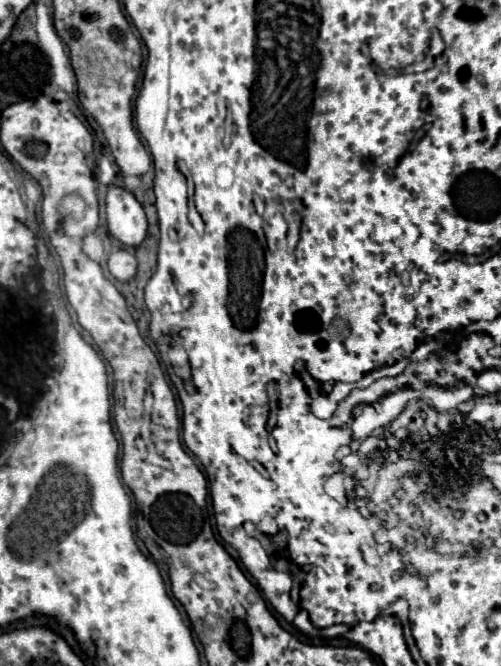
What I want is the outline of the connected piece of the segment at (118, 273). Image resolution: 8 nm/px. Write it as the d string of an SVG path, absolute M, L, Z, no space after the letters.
M124 249L116 251L108 259L108 269L118 281L130 281L136 275L136 257Z

